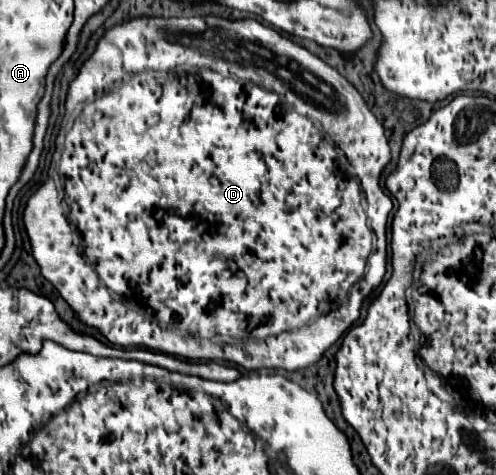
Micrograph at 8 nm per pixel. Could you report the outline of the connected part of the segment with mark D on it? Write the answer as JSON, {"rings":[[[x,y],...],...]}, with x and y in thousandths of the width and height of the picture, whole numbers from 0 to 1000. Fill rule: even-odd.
{"rings":[[[286,34],[286,38],[266,38],[266,42],[258,42],[258,46],[250,46],[250,51],[238,51],[238,55],[230,55],[230,59],[218,59],[218,63],[214,63],[214,67],[210,67],[210,72],[206,72],[206,80],[202,80],[202,84],[198,84],[198,93],[194,93],[194,105],[190,105],[190,109],[185,109],[185,118],[181,118],[181,122],[177,122],[177,126],[169,126],[169,135],[165,135],[165,139],[161,139],[161,147],[157,147],[157,156],[153,156],[153,164],[149,164],[149,168],[145,168],[145,173],[141,173],[141,177],[137,177],[137,202],[133,202],[133,223],[165,223],[165,227],[161,227],[161,240],[157,240],[157,248],[153,248],[153,253],[149,253],[149,261],[145,261],[145,269],[141,269],[141,274],[137,274],[137,278],[133,278],[133,295],[129,295],[129,316],[125,316],[125,333],[121,333],[121,349],[117,349],[117,362],[121,362],[121,371],[129,371],[129,379],[133,379],[133,396],[129,396],[129,404],[121,404],[121,400],[117,400],[117,396],[113,396],[113,387],[109,387],[109,379],[105,379],[105,375],[97,375],[97,379],[93,379],[93,383],[89,383],[89,387],[85,387],[85,392],[81,392],[81,396],[77,396],[77,400],[73,400],[73,404],[69,404],[69,408],[65,408],[65,413],[60,413],[60,417],[56,417],[56,425],[52,425],[52,438],[48,438],[48,476],[52,476],[52,493],[56,493],[56,501],[60,501],[60,518],[65,518],[65,539],[69,539],[69,547],[73,547],[73,552],[77,552],[77,560],[81,560],[81,573],[85,573],[85,581],[89,581],[89,585],[93,585],[93,589],[97,589],[97,594],[101,594],[101,598],[105,598],[105,602],[109,602],[109,606],[113,606],[113,611],[117,611],[117,615],[121,615],[121,623],[125,623],[125,627],[129,627],[129,632],[133,632],[133,636],[137,636],[137,644],[141,644],[141,648],[145,648],[145,653],[149,653],[149,657],[153,657],[153,665],[157,665],[157,674],[161,674],[161,678],[165,678],[165,682],[173,682],[173,686],[181,686],[181,691],[194,691],[194,695],[198,695],[198,699],[202,699],[202,703],[206,703],[206,707],[210,707],[210,712],[214,712],[214,716],[218,716],[218,720],[222,720],[222,724],[234,724],[234,728],[246,728],[246,733],[286,733],[286,728],[290,728],[290,733],[294,733],[294,737],[323,737],[323,741],[327,741],[327,745],[343,745],[343,749],[355,749],[355,754],[375,754],[375,758],[448,758],[448,762],[468,762],[468,766],[480,766],[480,771],[488,771],[488,775],[496,775],[496,779],[524,779],[524,775],[552,775],[552,779],[581,779],[581,783],[593,783],[593,779],[609,779],[609,775],[621,775],[621,771],[625,771],[625,766],[637,766],[637,762],[641,762],[641,758],[645,758],[645,754],[649,754],[649,749],[653,749],[653,741],[657,741],[657,737],[661,737],[661,733],[665,733],[665,728],[669,728],[669,724],[677,724],[677,720],[681,720],[681,712],[685,712],[685,707],[690,707],[690,703],[694,703],[694,699],[698,699],[698,695],[702,695],[702,691],[706,691],[706,686],[710,686],[710,682],[714,682],[714,678],[718,678],[718,674],[722,674],[722,669],[726,669],[726,648],[730,648],[730,636],[734,636],[734,627],[738,627],[738,623],[746,623],[746,615],[754,615],[754,611],[758,611],[758,606],[762,606],[762,602],[766,602],[766,598],[770,598],[770,589],[774,589],[774,577],[778,577],[778,467],[782,467],[782,451],[786,451],[786,442],[790,442],[790,421],[786,421],[786,417],[782,417],[782,413],[778,413],[778,408],[774,408],[774,400],[770,400],[770,396],[766,396],[766,371],[770,371],[770,362],[774,362],[774,354],[778,354],[778,349],[782,349],[782,345],[786,345],[786,333],[790,333],[790,328],[786,328],[786,307],[782,307],[782,291],[778,291],[778,282],[774,282],[774,265],[770,265],[770,261],[766,261],[766,257],[762,257],[762,253],[758,253],[758,244],[754,244],[754,240],[750,240],[750,236],[746,236],[746,227],[742,227],[742,223],[738,223],[738,215],[734,215],[734,206],[730,206],[730,202],[726,202],[726,194],[722,194],[722,189],[718,189],[718,185],[714,185],[714,181],[710,181],[710,177],[702,177],[702,168],[698,168],[698,164],[694,164],[694,160],[685,160],[685,156],[681,156],[681,152],[677,152],[677,147],[673,147],[673,143],[669,143],[669,139],[661,139],[661,135],[657,135],[657,131],[653,131],[653,126],[645,126],[645,122],[641,122],[641,118],[633,118],[633,114],[629,114],[629,109],[621,109],[621,105],[617,105],[617,101],[609,101],[609,97],[605,97],[605,93],[597,93],[597,88],[589,88],[589,84],[585,84],[585,80],[577,80],[577,76],[569,76],[569,72],[565,72],[565,67],[560,67],[560,63],[552,63],[552,59],[548,59],[548,55],[536,55],[536,51],[528,51],[528,46],[520,46],[520,42],[512,42],[512,38],[484,38],[484,42],[456,42],[456,38],[431,38],[431,42],[440,42],[440,55],[431,55],[431,59],[415,59],[415,63],[407,63],[407,67],[403,67],[403,72],[391,72],[391,67],[383,67],[383,63],[347,63],[347,59],[343,59],[343,51],[339,51],[339,46],[343,46],[343,38],[319,38],[319,34]],[[395,76],[403,76],[403,84],[399,84],[399,88],[379,88],[379,80],[395,80]],[[214,147],[222,147],[222,152],[226,152],[226,160],[214,160]],[[673,198],[677,198],[677,206],[681,206],[681,215],[677,215],[677,223],[673,223],[673,211],[669,211],[669,202],[673,202]],[[149,480],[153,480],[153,484],[157,484],[157,488],[161,488],[161,493],[165,493],[165,497],[173,497],[173,493],[177,493],[177,547],[173,547],[173,539],[169,539],[169,535],[165,535],[165,531],[161,531],[161,526],[157,526],[157,518],[153,518],[153,514],[149,514]],[[440,707],[448,707],[448,712],[468,712],[468,716],[460,716],[460,720],[435,720],[435,716],[431,716],[431,712],[440,712]]]}

